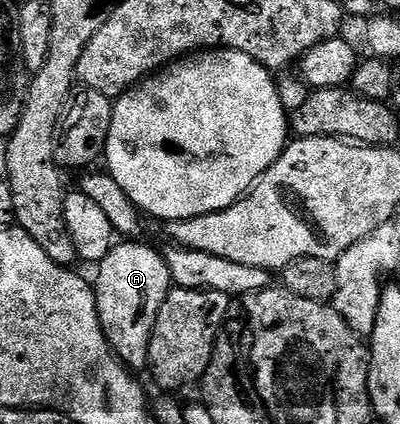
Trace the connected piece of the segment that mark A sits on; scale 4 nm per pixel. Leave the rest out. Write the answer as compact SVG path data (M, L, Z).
M122 240L113 246L102 262L97 263L96 270L98 275L92 278L92 285L100 328L114 351L114 357L131 371L145 371L150 334L161 305L172 289L165 257L145 246L142 240Z

